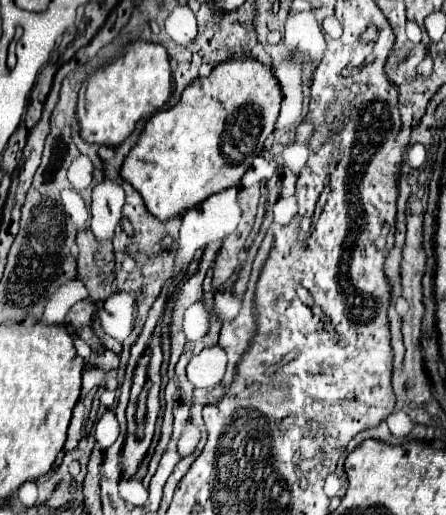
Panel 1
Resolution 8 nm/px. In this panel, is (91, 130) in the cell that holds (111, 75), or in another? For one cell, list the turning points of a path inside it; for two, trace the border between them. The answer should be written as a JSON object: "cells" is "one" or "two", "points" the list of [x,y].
{"cells":"one","points":[[91,125]]}

